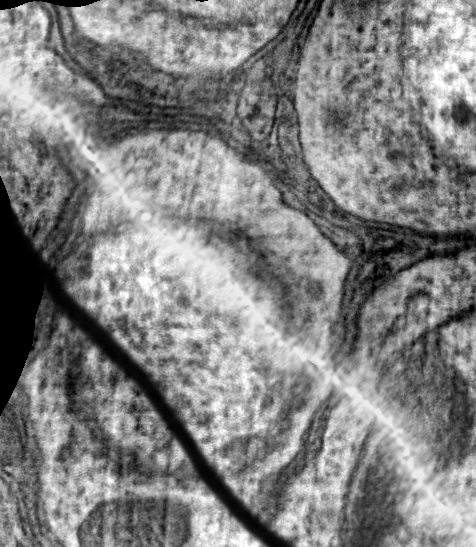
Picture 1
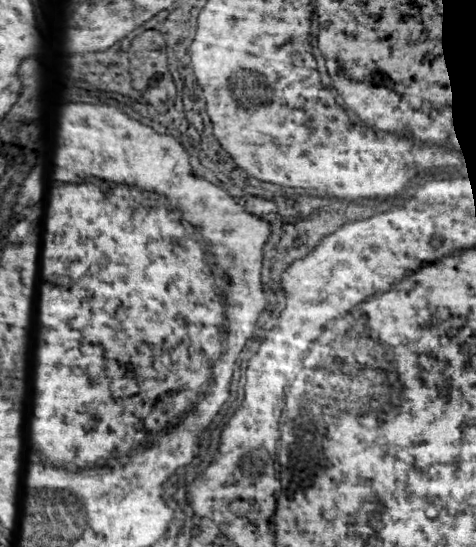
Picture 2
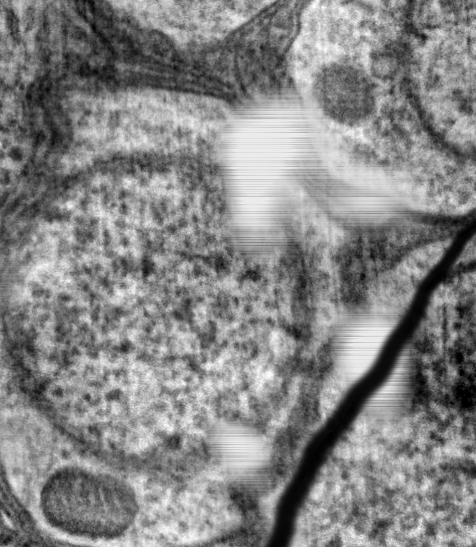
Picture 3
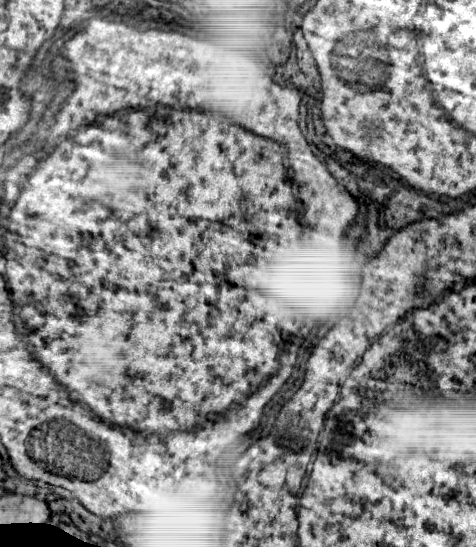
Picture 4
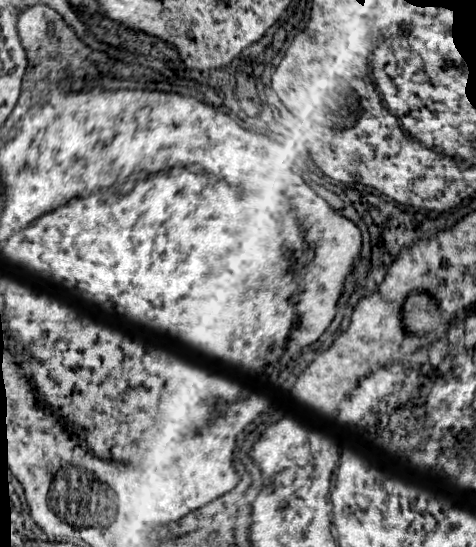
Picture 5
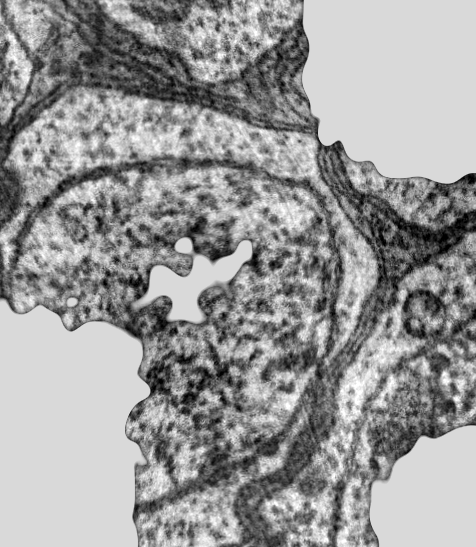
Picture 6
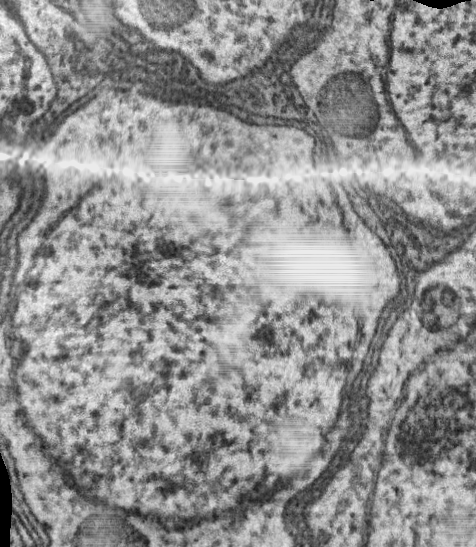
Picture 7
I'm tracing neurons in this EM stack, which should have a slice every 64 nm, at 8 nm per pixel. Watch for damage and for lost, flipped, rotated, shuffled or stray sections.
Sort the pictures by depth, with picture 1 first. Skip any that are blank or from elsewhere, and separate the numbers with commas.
1, 2, 3, 4, 5, 6, 7

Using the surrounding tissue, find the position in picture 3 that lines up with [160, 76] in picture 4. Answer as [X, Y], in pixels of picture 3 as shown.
[135, 125]

